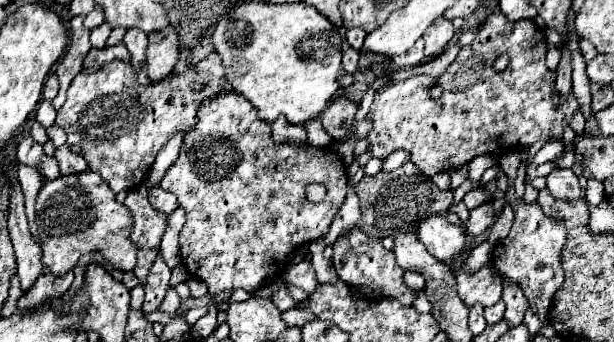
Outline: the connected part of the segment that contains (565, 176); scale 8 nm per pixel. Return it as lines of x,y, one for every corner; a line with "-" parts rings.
554,168
548,174
548,190
554,198
560,200
576,200
582,194
578,178
570,168

